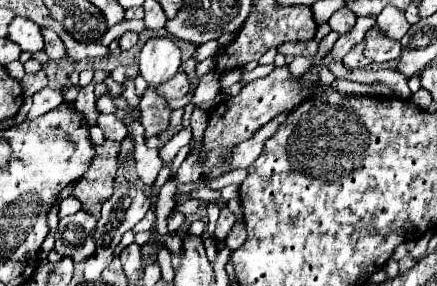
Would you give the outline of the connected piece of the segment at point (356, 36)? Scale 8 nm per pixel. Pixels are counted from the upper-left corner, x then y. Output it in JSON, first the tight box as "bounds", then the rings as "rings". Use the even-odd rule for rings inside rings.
{"bounds":[331,16,375,58],"rings":[[[363,16],[357,18],[355,26],[351,28],[351,32],[341,34],[339,40],[335,42],[333,52],[331,52],[331,58],[343,58],[355,44],[359,44],[359,42],[363,40],[365,32],[367,32],[371,26],[375,26],[375,20],[363,20]]]}

